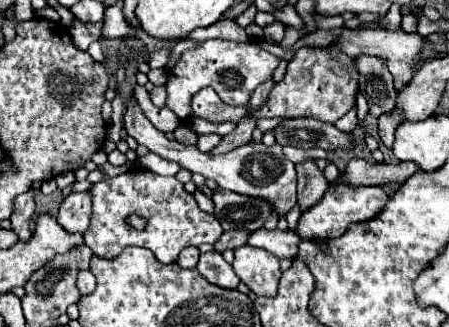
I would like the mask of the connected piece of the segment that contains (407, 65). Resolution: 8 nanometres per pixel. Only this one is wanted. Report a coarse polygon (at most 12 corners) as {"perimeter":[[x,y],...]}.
{"perimeter":[[348,30],[332,42],[346,56],[388,60],[402,90],[414,76],[424,36]]}

